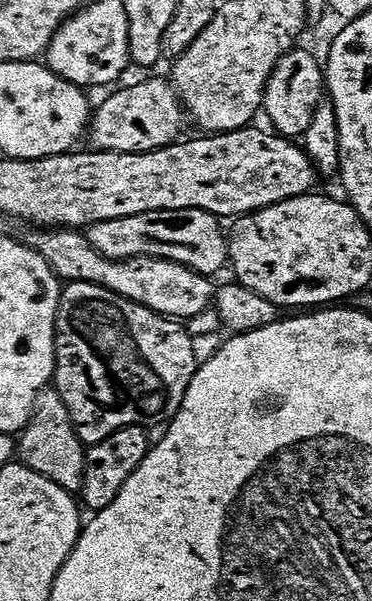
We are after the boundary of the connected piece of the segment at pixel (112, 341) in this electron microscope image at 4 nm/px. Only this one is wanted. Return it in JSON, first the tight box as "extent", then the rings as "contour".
{"extent":[56,282,200,439],"contour":[[[72,282],[61,291],[56,323],[56,383],[58,382],[56,392],[62,397],[62,403],[68,408],[70,419],[74,421],[75,427],[87,439],[89,439],[88,437],[97,439],[99,436],[109,436],[115,434],[117,430],[154,426],[157,422],[162,421],[165,423],[173,418],[182,406],[184,396],[188,392],[188,384],[193,380],[194,371],[200,365],[200,358],[194,355],[193,340],[176,323],[169,322],[168,319],[161,318],[162,316],[161,313],[152,311],[146,306],[131,302],[129,298],[122,298],[120,295],[114,294],[106,286],[97,286],[94,283]]]}

